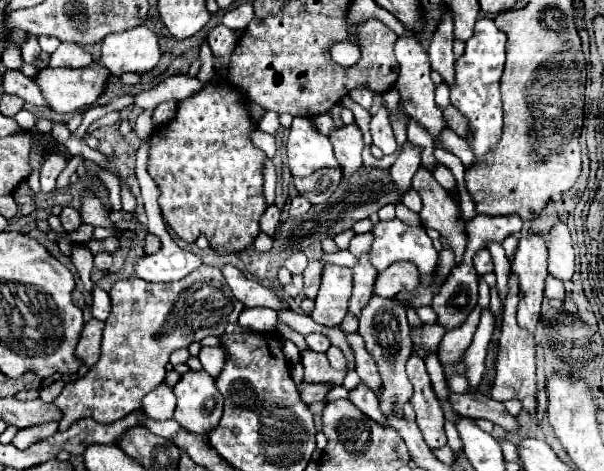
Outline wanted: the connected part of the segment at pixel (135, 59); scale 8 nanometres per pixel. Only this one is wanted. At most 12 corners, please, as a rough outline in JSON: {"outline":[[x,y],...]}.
{"outline":[[145,26],[107,34],[101,62],[113,76],[149,72],[161,50]]}

